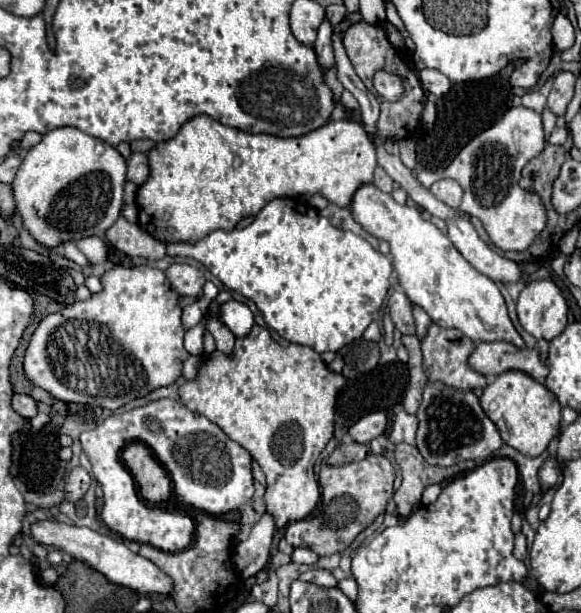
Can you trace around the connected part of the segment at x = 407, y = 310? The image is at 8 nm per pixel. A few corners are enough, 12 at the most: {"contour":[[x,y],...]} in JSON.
{"contour":[[401,290],[391,294],[389,312],[401,334],[415,336],[411,302]]}

